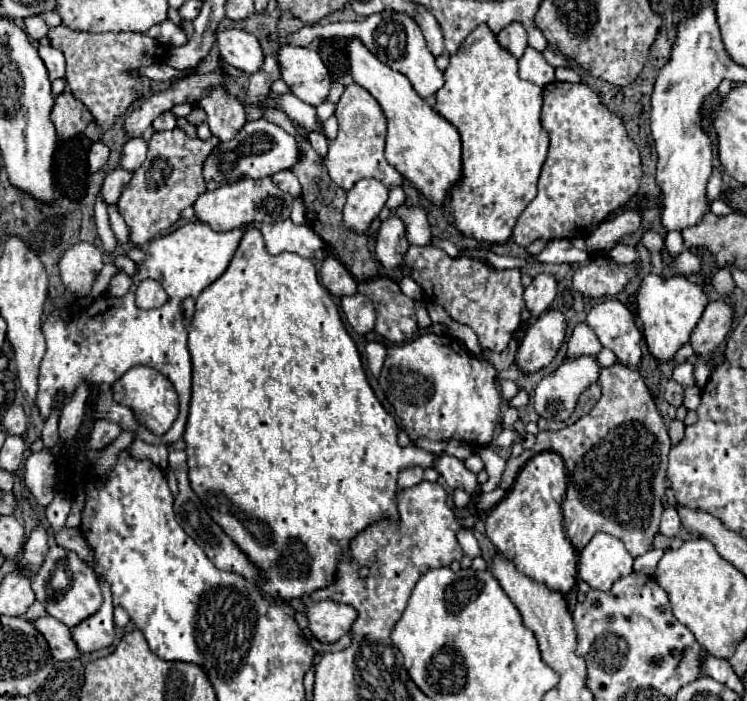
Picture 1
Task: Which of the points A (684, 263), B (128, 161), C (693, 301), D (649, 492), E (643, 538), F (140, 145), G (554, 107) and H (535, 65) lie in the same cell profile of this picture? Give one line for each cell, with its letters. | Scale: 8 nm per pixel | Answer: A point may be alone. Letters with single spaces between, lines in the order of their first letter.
A
B F
C
D E
G
H

